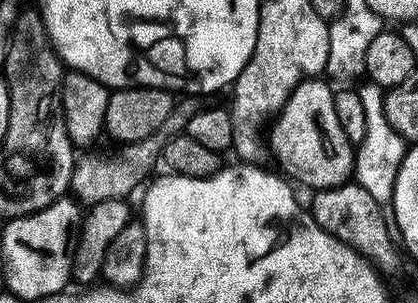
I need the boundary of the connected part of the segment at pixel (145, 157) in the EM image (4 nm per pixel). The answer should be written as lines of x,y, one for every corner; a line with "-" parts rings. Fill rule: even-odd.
195,97
180,98
176,102
175,108
169,113
169,117
165,117
165,125
161,125
161,129
157,129
157,133
136,143
120,146
116,155
80,154
75,160
75,168
71,174
70,194
83,205
110,199
127,199
130,191
137,190
139,186
142,188
148,182
147,174
154,169
155,163
157,167
167,142
175,135
182,135
186,132
189,117
193,117
201,109
201,103
198,101
200,102

